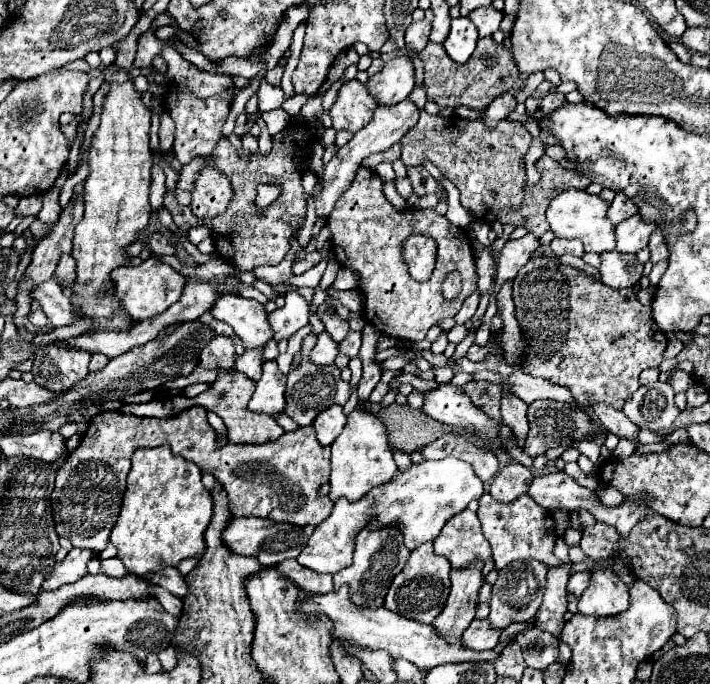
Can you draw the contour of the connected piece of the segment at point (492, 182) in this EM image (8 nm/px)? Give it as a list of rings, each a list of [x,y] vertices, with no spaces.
[[[421,110],[418,124],[414,128],[416,130],[412,136],[412,150],[410,150],[410,134],[402,138],[402,162],[410,166],[412,158],[412,164],[422,166],[426,160],[430,160],[448,180],[452,180],[458,186],[462,206],[478,222],[486,224],[492,224],[496,220],[500,220],[502,224],[510,222],[514,226],[526,228],[534,236],[542,236],[548,230],[544,212],[550,200],[558,196],[562,190],[568,188],[584,190],[590,184],[586,176],[562,168],[556,160],[544,154],[536,162],[540,182],[528,186],[522,158],[532,144],[532,136],[518,122],[500,120],[496,128],[488,128],[486,122],[480,118],[478,120],[462,120],[458,116],[440,118]]]

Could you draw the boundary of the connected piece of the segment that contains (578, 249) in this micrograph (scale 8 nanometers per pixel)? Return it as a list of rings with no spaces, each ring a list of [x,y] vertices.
[[[554,238],[554,240],[550,242],[550,248],[552,248],[552,252],[554,252],[556,256],[572,254],[572,256],[582,258],[582,254],[584,254],[582,242],[578,242],[578,240],[564,240],[564,238],[560,240],[560,238]]]

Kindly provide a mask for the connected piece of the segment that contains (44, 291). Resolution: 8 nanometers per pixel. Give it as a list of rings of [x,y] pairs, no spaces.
[[[48,280],[34,288],[34,300],[40,302],[44,314],[50,318],[54,326],[66,326],[78,322],[82,316],[78,308],[72,306],[72,302],[62,294],[62,288],[56,280]]]

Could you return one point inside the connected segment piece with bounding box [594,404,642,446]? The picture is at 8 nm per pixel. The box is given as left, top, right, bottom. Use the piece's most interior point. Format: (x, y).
(614, 421)

